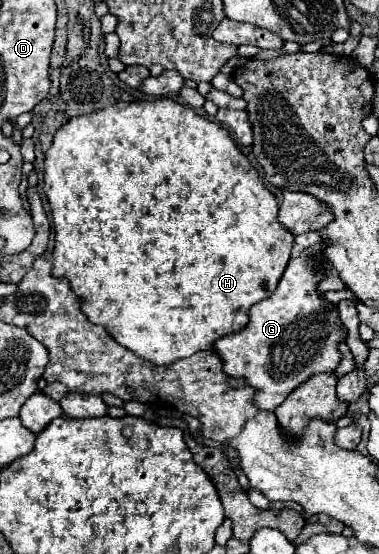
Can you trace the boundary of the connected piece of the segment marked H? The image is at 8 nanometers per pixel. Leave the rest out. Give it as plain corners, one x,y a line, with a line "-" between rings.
173,98
159,100
135,100
135,102
117,102
109,104
91,114
75,116
67,120
53,136
49,150
45,152
43,168
43,192
47,196
53,226
55,226
55,248
53,248
53,276
65,278
71,284
71,290
83,300
81,310
93,322
103,326
119,344
129,348
141,358
147,358
153,364
169,364
181,358
187,358
199,350
213,348
213,342
219,336
237,332
247,324
249,308
271,296
279,284
279,278
289,262
293,248
293,234
277,222
279,204
275,196
263,186
257,170
235,146
229,132
199,116
193,108
179,104

